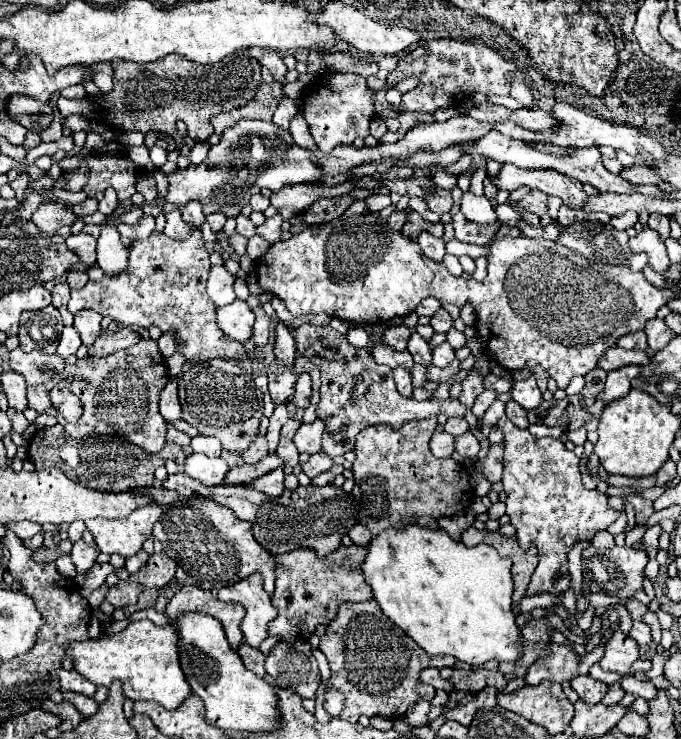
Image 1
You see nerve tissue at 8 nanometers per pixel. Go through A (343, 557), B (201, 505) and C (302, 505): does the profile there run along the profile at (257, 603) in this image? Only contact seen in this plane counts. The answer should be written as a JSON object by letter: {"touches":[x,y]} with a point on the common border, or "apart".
{"A":{"touches":[273,618]},"B":{"touches":[246,577]},"C":"apart"}

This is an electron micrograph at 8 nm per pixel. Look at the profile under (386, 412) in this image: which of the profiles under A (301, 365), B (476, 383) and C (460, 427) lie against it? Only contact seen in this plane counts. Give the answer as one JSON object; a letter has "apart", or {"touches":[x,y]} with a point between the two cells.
{"A":{"touches":[315,365]},"B":{"touches":[464,403]},"C":{"touches":[455,416]}}

